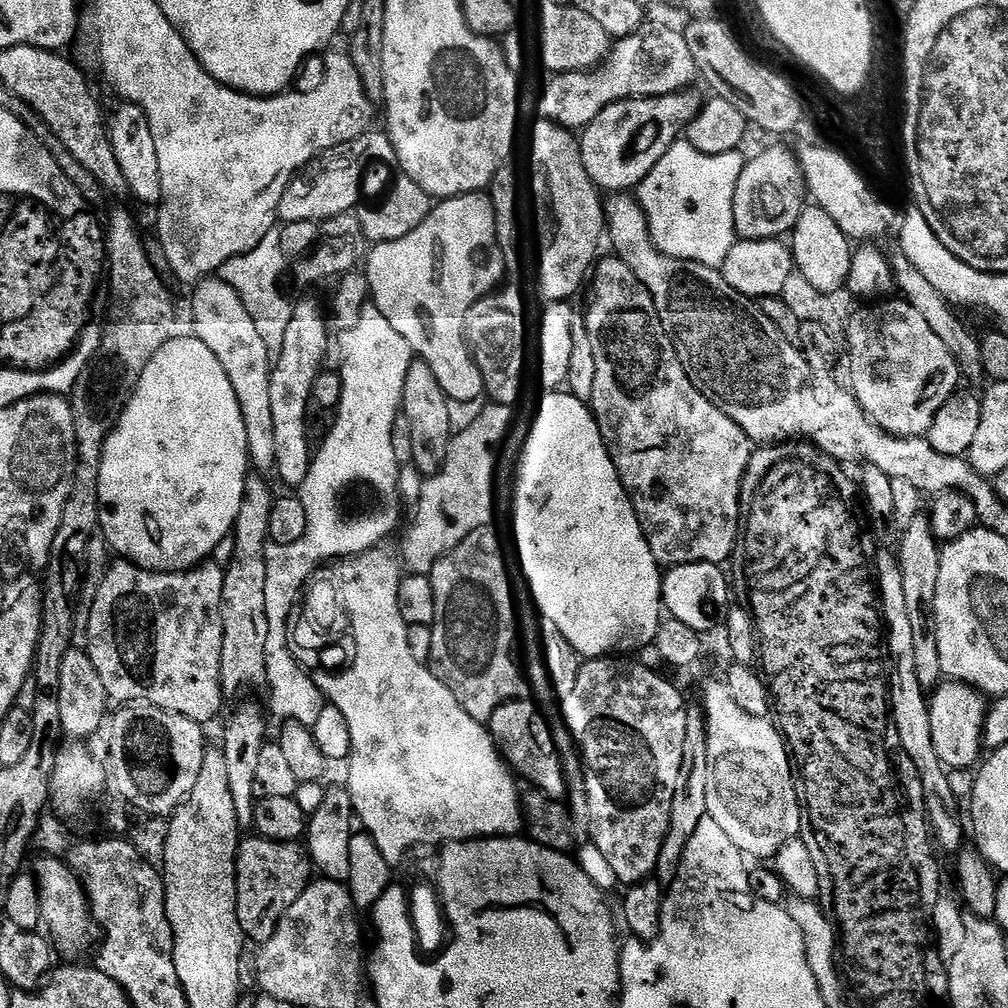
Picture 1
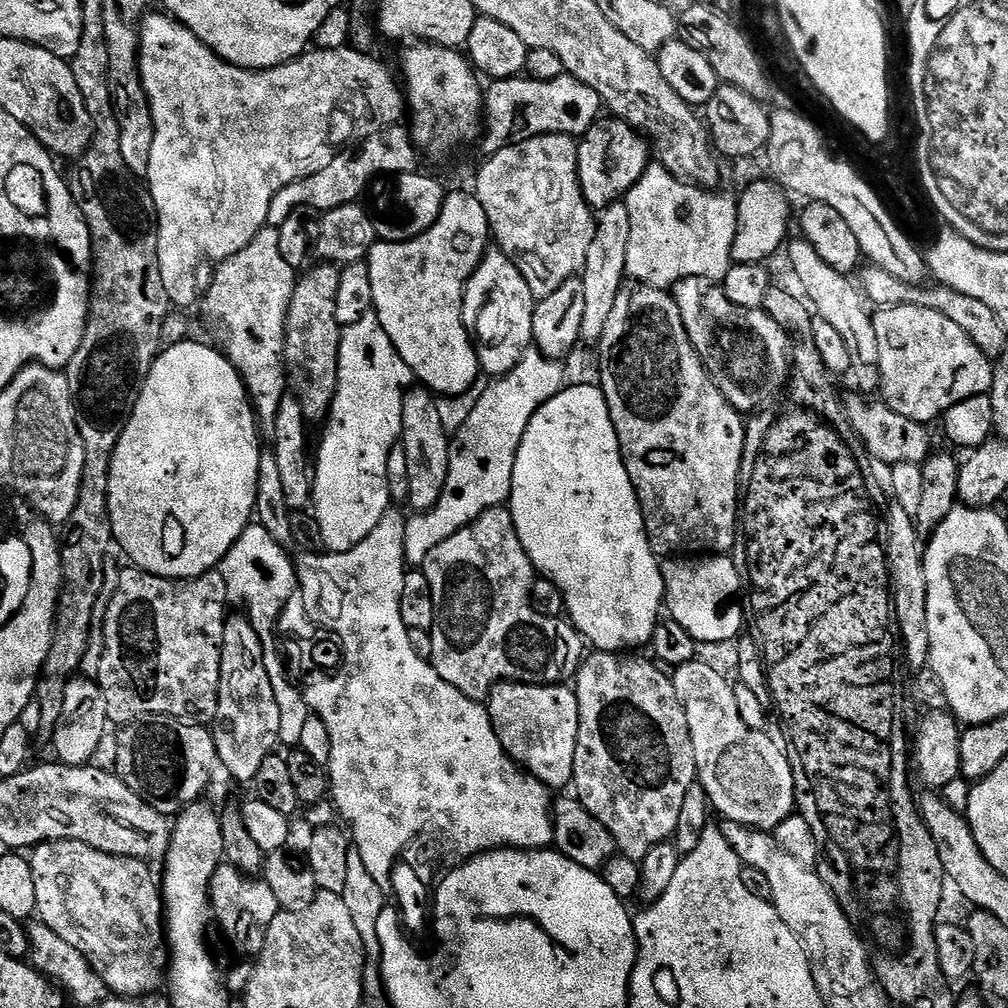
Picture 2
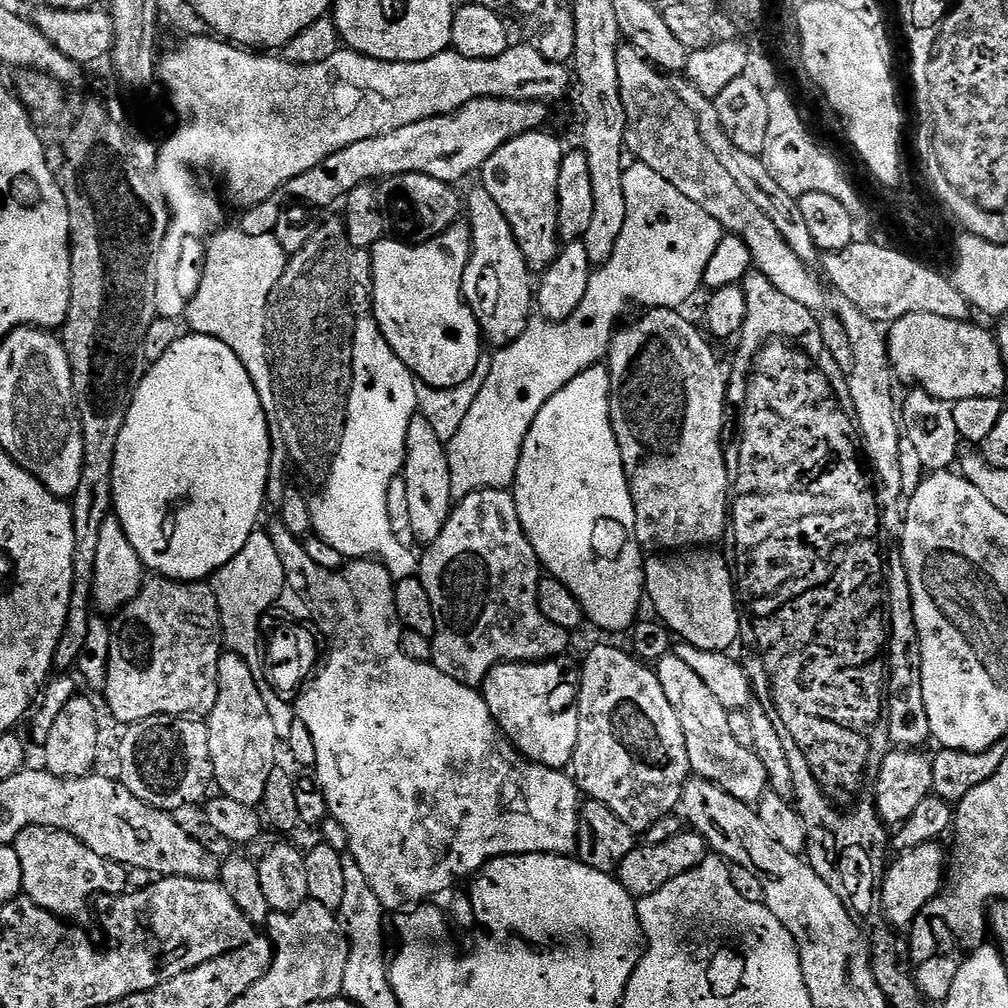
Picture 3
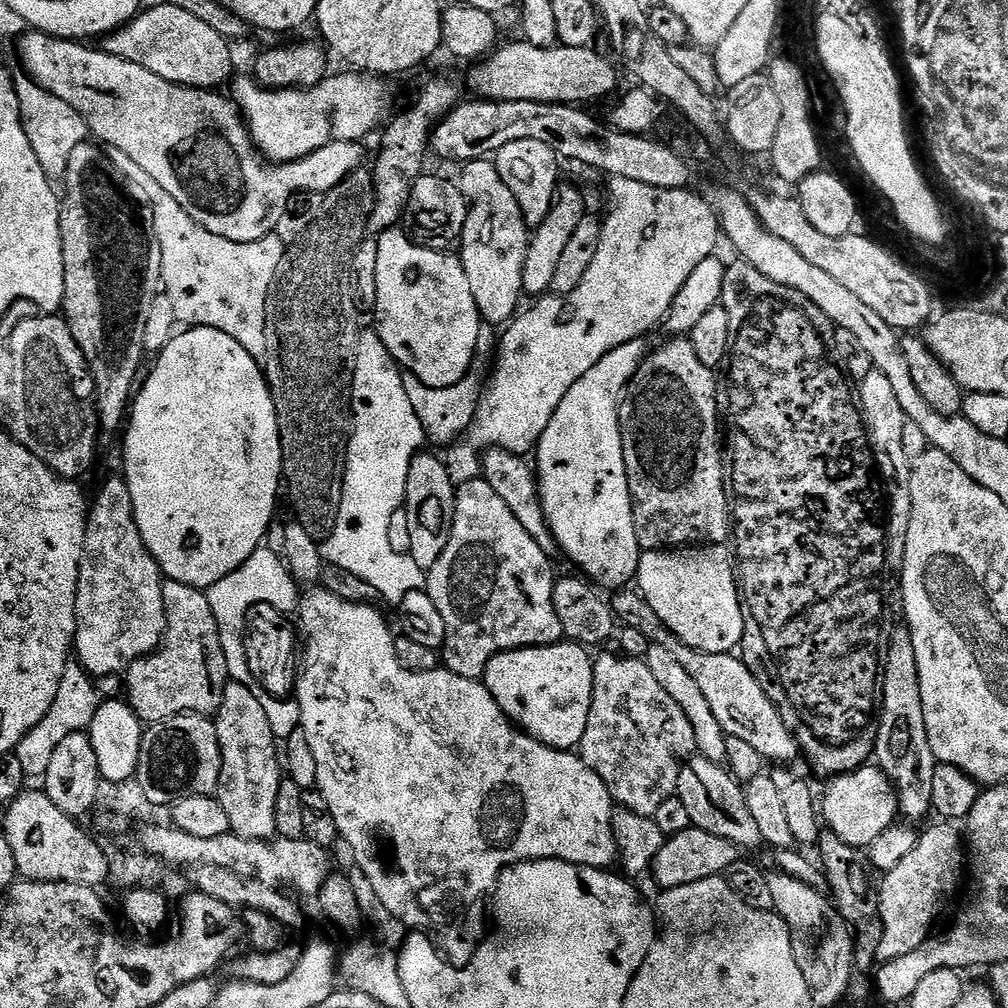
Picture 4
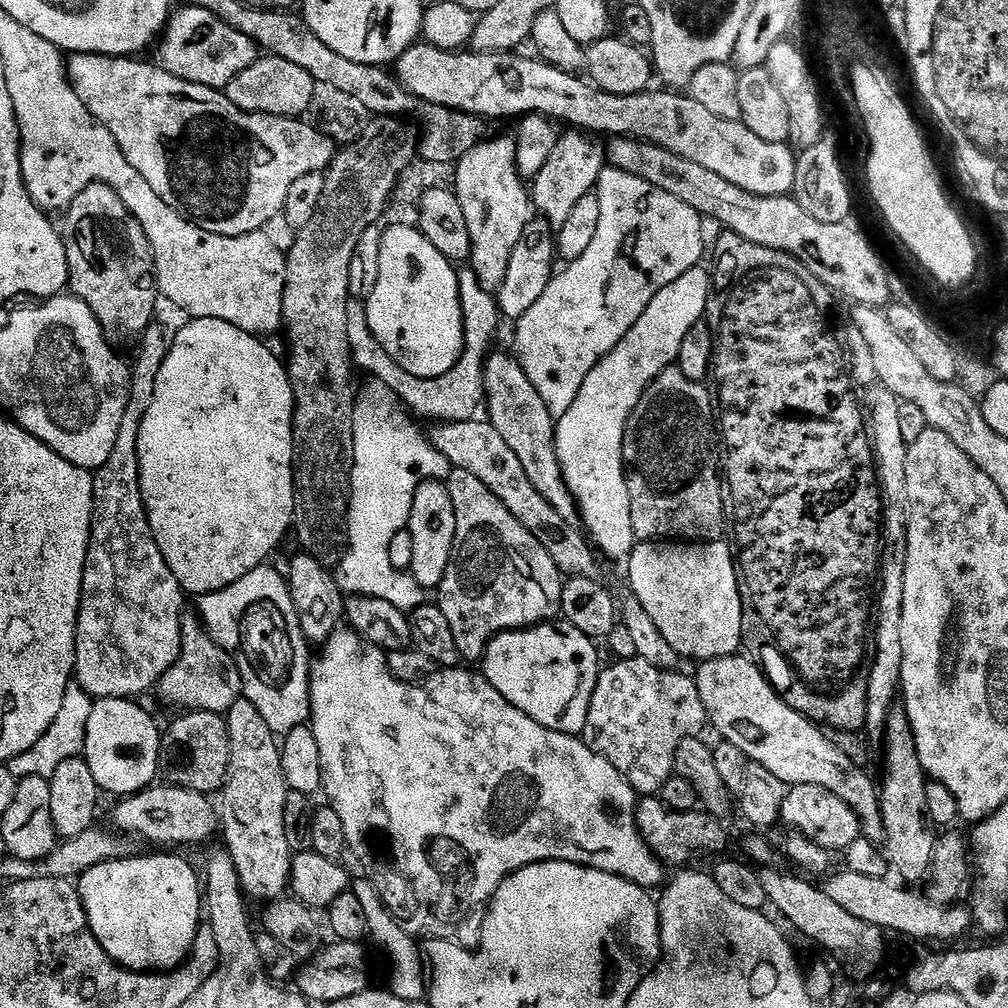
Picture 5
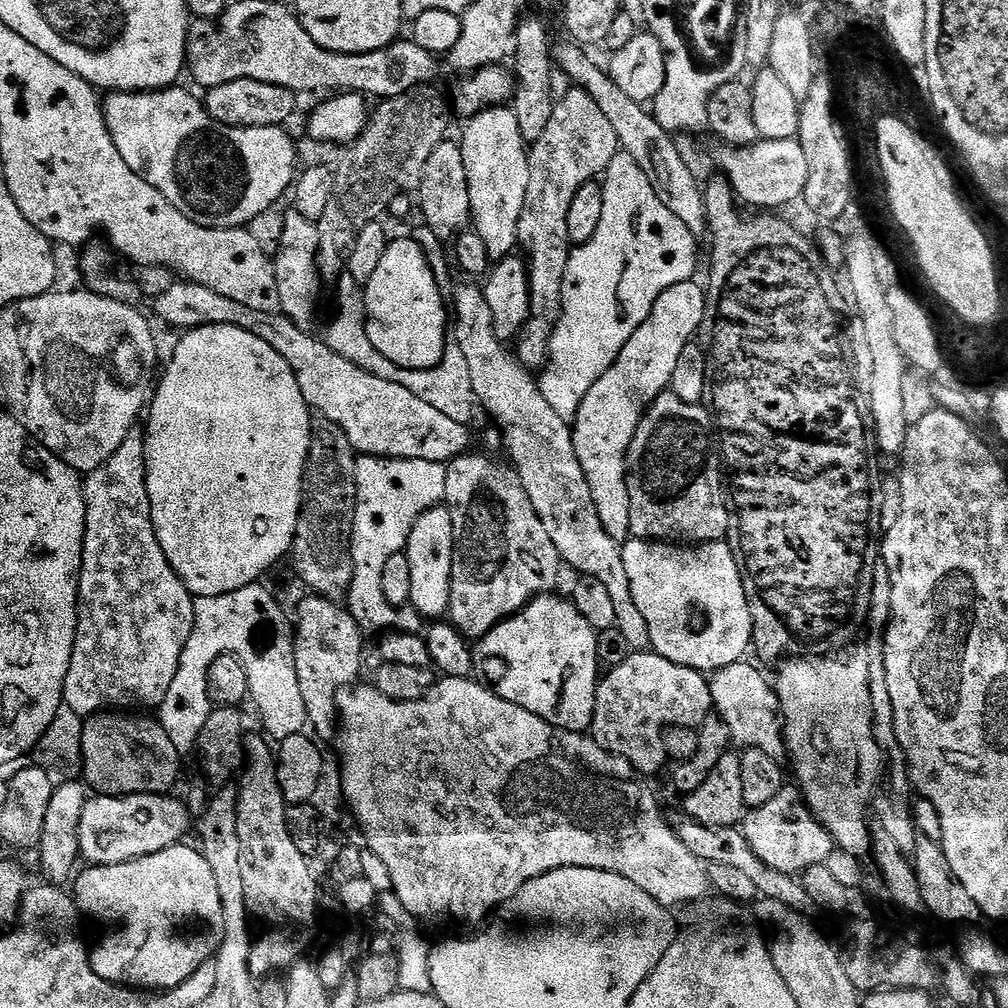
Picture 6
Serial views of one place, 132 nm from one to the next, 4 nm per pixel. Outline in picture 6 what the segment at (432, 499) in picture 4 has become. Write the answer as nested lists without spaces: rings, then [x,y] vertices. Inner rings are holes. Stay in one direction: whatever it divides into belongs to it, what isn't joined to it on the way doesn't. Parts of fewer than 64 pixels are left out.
[[[437,506],[426,510],[414,522],[406,549],[410,562],[410,604],[428,618],[440,618],[447,613],[450,602],[450,582],[454,562],[454,526],[450,510]]]

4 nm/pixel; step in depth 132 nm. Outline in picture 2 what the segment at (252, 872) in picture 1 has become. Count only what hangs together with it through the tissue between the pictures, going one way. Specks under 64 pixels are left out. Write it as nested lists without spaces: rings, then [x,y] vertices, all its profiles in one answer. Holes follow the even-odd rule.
[[[221,862],[212,878],[211,886],[208,887],[215,923],[224,931],[224,936],[232,943],[233,950],[241,952],[244,955],[241,957],[244,958],[256,958],[260,955],[267,928],[282,911],[282,904],[276,897],[275,890],[260,879],[240,872],[234,865]]]

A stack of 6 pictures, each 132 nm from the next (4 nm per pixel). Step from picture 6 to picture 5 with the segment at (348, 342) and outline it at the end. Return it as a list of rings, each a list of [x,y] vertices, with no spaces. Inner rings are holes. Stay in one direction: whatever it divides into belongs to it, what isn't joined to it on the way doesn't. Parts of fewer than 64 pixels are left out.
[[[464,266],[459,269],[460,278],[460,304],[464,308],[466,328],[464,334],[464,352],[460,360],[449,372],[442,374],[433,380],[423,380],[398,366],[386,354],[386,350],[374,338],[374,334],[368,325],[368,313],[365,305],[360,302],[352,302],[348,305],[348,341],[352,347],[352,363],[357,369],[369,372],[369,377],[381,380],[386,386],[390,386],[396,399],[409,413],[417,412],[425,416],[431,422],[466,422],[481,411],[485,403],[484,394],[484,361],[489,351],[488,343],[496,332],[496,327],[502,321],[502,313],[497,297],[488,293],[489,289],[480,283],[480,277],[471,267]]]

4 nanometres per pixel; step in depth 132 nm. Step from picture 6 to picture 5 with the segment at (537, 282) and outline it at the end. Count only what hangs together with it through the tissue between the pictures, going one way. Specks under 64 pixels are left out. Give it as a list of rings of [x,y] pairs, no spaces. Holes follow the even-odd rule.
[[[568,130],[561,135],[554,146],[554,154],[542,166],[542,170],[530,184],[530,199],[535,211],[548,220],[563,222],[570,218],[574,206],[582,202],[595,189],[602,170],[606,167],[606,152],[595,144],[591,135],[580,130]]]

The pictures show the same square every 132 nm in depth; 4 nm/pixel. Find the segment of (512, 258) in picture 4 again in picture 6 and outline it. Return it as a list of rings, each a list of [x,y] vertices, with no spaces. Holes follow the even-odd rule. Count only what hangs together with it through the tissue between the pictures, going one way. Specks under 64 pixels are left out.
[[[493,106],[471,117],[464,128],[464,137],[458,140],[462,150],[462,162],[466,166],[466,178],[470,190],[471,227],[486,242],[486,250],[493,261],[499,262],[511,256],[518,248],[518,218],[522,218],[522,206],[526,198],[526,182],[530,182],[528,148],[518,130],[518,118],[511,107]]]

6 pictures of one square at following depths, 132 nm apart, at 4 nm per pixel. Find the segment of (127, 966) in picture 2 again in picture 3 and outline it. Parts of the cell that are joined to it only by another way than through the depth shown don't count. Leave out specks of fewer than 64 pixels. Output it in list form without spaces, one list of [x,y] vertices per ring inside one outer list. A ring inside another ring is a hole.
[[[29,828],[20,837],[16,853],[22,858],[23,895],[55,916],[72,918],[68,916],[82,915],[88,908],[88,899],[108,884],[108,876],[104,873],[106,861],[69,832]]]

